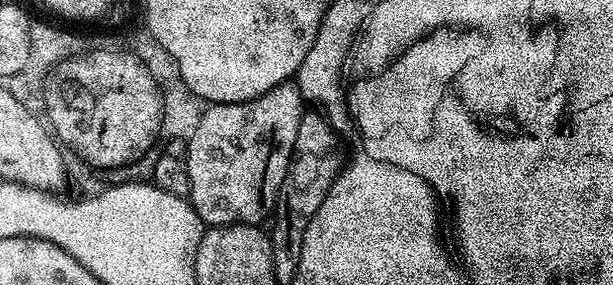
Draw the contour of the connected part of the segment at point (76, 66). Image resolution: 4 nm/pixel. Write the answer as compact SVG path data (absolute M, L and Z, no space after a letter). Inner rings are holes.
M90 50L62 60L56 67L51 68L49 75L52 76L44 87L44 107L48 110L49 119L47 122L55 138L67 150L80 155L91 168L127 167L156 147L156 135L161 134L160 119L163 113L160 89L154 77L147 71L146 65L131 50Z

